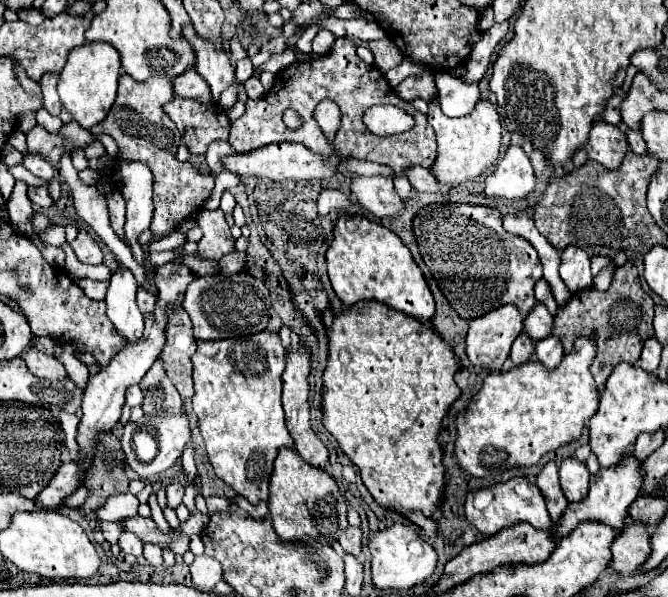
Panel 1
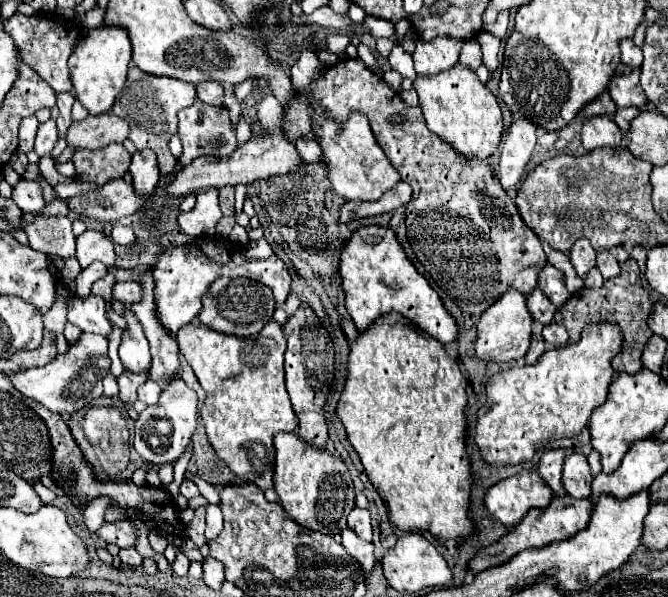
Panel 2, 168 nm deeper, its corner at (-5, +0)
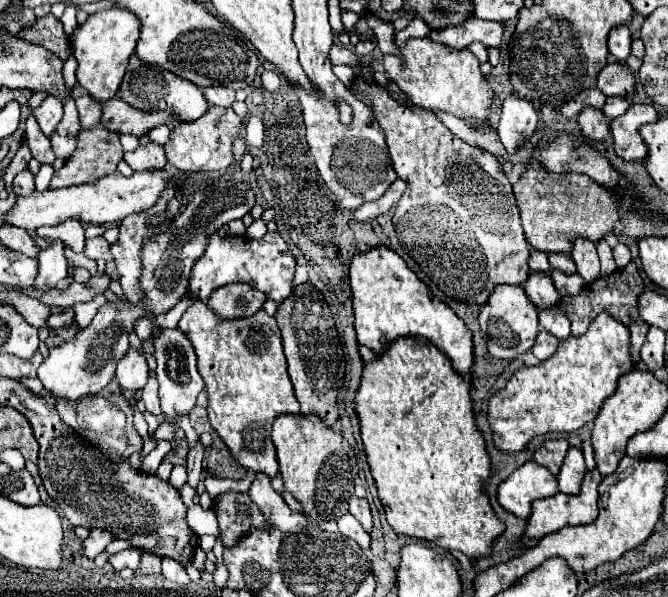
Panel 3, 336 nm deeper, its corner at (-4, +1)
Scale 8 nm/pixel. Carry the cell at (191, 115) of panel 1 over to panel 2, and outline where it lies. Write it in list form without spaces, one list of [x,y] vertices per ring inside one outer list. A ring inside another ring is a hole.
[[[195,101],[195,105],[183,109],[179,113],[179,131],[177,131],[183,151],[179,155],[179,163],[187,165],[195,157],[201,155],[213,155],[213,157],[229,157],[237,149],[237,139],[235,133],[231,131],[231,121],[229,121],[229,111],[225,107],[213,107],[205,105],[203,101]]]

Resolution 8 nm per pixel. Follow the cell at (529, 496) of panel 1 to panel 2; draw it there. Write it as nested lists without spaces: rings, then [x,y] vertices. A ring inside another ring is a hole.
[[[521,471],[493,485],[485,495],[485,507],[497,521],[513,527],[529,509],[547,507],[551,499],[553,491],[537,471]]]

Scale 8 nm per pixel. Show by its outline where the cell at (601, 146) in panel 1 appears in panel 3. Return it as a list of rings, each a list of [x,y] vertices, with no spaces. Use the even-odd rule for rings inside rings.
[[[588,106],[588,108],[584,108],[580,112],[578,124],[580,124],[582,134],[588,140],[594,140],[594,142],[602,142],[610,134],[610,122],[608,122],[608,118],[604,116],[602,110],[592,108],[592,106]]]

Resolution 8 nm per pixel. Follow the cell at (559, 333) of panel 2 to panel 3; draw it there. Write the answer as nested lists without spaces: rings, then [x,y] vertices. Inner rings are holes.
[[[550,308],[550,310],[540,310],[540,326],[548,332],[552,332],[558,340],[564,340],[570,336],[570,322],[564,316],[564,312]]]

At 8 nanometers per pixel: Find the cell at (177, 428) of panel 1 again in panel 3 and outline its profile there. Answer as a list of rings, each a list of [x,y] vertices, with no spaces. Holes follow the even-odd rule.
[[[166,330],[154,338],[154,348],[156,348],[156,380],[160,382],[160,408],[166,416],[166,424],[176,426],[178,424],[178,416],[188,414],[194,404],[196,404],[196,396],[200,394],[200,390],[204,388],[204,380],[196,370],[196,354],[192,350],[190,340],[178,330]]]

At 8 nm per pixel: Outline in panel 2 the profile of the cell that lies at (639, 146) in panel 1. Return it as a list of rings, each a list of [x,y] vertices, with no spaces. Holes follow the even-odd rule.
[[[617,107],[613,121],[623,129],[623,133],[625,133],[625,129],[629,127],[629,121],[633,119],[633,113],[637,113],[637,111],[639,111],[637,107]]]

